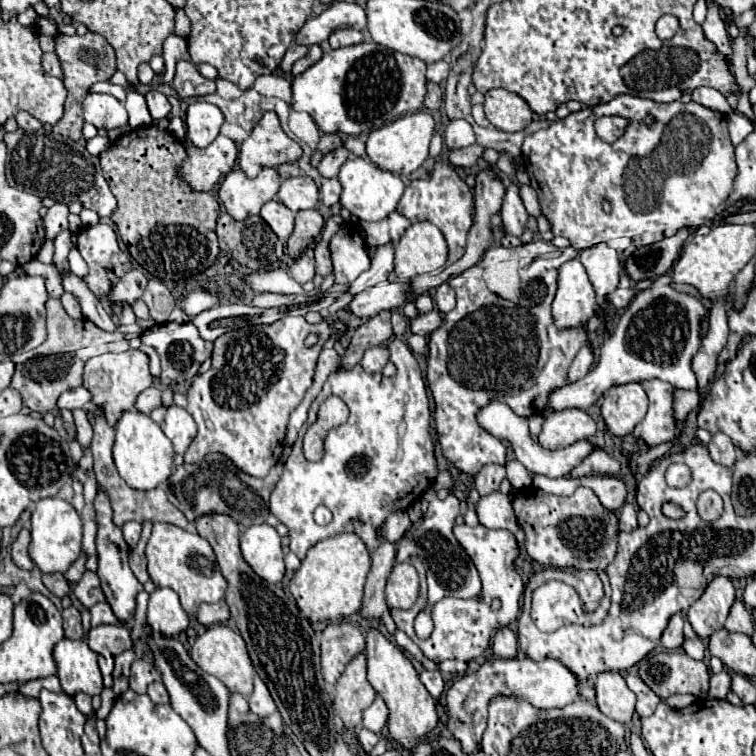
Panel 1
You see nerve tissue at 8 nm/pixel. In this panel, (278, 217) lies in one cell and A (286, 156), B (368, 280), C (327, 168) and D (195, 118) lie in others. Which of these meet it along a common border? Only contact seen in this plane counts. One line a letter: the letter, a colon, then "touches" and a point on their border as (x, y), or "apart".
A: apart
B: apart
C: apart
D: apart

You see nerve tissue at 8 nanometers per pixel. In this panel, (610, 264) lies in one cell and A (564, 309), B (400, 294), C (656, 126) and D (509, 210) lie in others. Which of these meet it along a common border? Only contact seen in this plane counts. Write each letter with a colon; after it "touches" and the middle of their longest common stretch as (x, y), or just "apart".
A: touches (590, 282)
B: apart
C: touches (593, 245)
D: apart

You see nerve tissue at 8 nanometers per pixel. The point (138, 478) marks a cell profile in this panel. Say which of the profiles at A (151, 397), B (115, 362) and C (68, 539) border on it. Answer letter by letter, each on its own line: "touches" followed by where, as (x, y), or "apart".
A: touches (140, 411)
B: touches (121, 414)
C: apart

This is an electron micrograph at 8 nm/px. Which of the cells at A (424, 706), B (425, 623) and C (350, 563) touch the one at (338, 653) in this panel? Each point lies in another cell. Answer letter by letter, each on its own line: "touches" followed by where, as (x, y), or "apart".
A: touches (365, 644)
B: apart
C: touches (336, 621)

